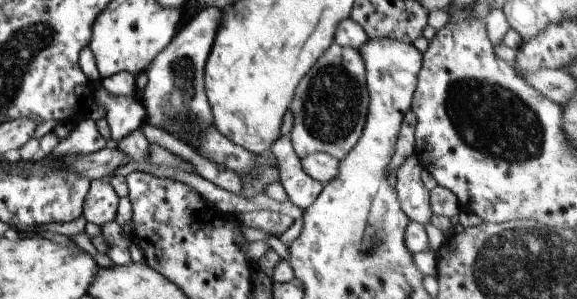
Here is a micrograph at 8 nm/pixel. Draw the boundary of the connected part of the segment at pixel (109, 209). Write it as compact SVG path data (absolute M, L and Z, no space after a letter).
M91 180L84 201L84 218L88 223L94 223L99 227L115 220L119 204L120 197L108 180Z

